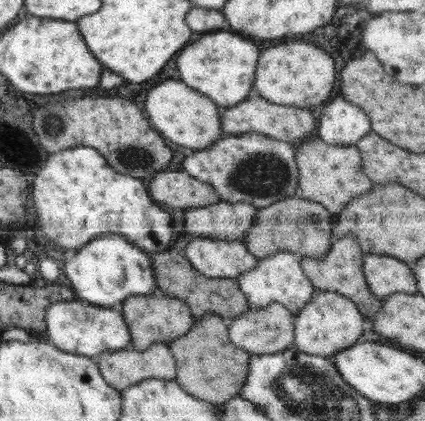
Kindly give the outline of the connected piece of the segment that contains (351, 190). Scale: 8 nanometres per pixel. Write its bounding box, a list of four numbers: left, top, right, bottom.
[294,135,374,220]

